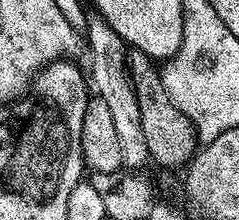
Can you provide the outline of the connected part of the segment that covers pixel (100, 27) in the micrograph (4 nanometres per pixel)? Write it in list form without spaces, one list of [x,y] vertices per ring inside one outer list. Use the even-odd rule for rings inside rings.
[[[93,18],[88,21],[89,34],[85,36],[89,55],[91,54],[91,70],[89,80],[96,97],[107,103],[113,117],[114,127],[118,133],[118,143],[122,147],[123,166],[129,170],[141,168],[150,161],[144,137],[137,96],[131,84],[127,67],[127,45],[124,40],[107,26],[105,20]]]

